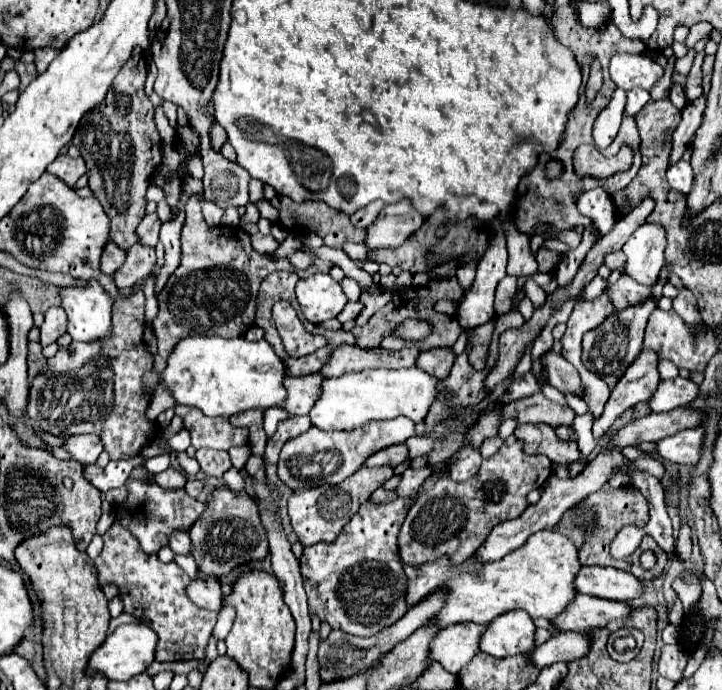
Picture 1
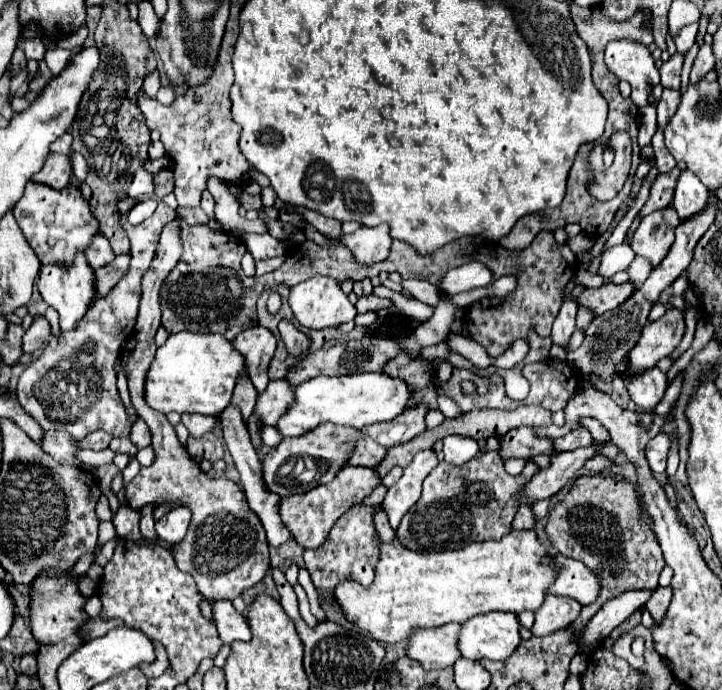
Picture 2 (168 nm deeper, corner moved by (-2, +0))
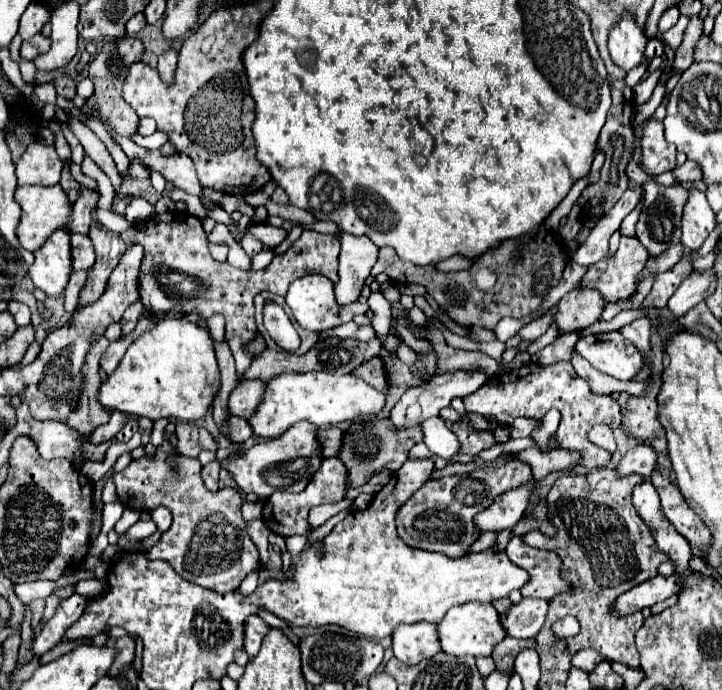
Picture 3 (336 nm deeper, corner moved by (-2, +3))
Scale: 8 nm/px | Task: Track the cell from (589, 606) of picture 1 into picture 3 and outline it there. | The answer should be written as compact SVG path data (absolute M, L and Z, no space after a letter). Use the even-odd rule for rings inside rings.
M522 598L522 602L512 604L506 614L500 614L500 624L506 636L532 638L542 628L546 612L548 602L536 598Z

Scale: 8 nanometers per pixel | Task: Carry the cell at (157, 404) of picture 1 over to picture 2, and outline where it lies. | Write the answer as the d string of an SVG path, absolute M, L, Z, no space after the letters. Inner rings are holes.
M138 417L138 421L132 425L130 441L132 441L138 449L142 449L142 447L148 447L148 445L150 445L150 431L148 431L148 427L146 427L144 419L140 419L140 417Z

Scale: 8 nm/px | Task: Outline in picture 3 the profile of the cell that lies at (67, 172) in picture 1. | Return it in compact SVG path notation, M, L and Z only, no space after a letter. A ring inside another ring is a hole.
M32 142L22 154L22 158L16 162L18 186L26 186L26 184L54 186L60 180L62 166L64 164L58 158L54 146Z

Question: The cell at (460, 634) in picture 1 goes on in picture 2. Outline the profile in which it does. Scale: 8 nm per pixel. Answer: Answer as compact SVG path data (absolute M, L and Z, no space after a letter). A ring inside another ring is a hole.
M448 623L438 629L420 629L412 633L406 655L422 663L422 667L430 669L448 669L460 657L458 637L460 637L460 623Z

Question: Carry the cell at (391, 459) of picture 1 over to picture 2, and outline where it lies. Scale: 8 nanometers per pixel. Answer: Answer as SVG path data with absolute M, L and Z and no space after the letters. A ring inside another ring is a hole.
M360 439L348 463L360 465L360 467L378 467L384 457L386 457L386 449L382 445L378 445L374 439Z

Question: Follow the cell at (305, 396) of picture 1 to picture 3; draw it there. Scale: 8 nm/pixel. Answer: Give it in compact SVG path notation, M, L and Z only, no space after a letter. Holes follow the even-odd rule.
M240 380L228 398L228 414L248 418L256 404L260 404L260 396L264 394L264 382L260 380Z

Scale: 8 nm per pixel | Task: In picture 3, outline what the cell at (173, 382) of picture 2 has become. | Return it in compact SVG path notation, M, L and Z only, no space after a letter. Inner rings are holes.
M172 316L158 320L128 346L116 370L102 380L98 402L104 410L118 410L130 416L192 422L208 412L212 396L216 396L220 386L218 380L220 374L210 332L182 316Z

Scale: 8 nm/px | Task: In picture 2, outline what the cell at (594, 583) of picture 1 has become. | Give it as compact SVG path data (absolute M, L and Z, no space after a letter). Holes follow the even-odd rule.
M556 553L554 559L560 571L558 571L558 579L552 585L550 593L578 599L584 605L594 603L602 589L600 579L582 561L564 557L560 553Z

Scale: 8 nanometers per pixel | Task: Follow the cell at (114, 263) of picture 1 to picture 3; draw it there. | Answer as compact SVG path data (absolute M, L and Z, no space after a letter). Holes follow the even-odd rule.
M70 234L70 248L72 248L72 270L74 272L92 268L96 254L94 254L94 248L88 236Z

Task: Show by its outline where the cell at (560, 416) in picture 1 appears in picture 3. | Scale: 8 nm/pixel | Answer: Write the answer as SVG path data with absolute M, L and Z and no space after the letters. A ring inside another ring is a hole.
M368 418L368 420L354 420L342 428L342 444L336 458L346 466L348 472L348 488L358 488L366 484L374 474L382 470L396 472L404 462L414 444L422 440L420 428L396 428L392 426L390 418Z

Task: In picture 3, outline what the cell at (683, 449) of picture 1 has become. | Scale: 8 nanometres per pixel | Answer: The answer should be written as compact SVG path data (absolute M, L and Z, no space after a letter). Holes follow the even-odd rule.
M638 444L622 456L622 460L616 464L616 472L620 478L630 474L640 474L648 478L650 472L654 470L654 464L656 464L656 452L652 452L648 444Z

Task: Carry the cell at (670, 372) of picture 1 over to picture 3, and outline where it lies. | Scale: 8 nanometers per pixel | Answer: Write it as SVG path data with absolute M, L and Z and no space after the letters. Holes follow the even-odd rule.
M642 317L619 329L619 332L630 340L643 353L650 352L650 320Z

